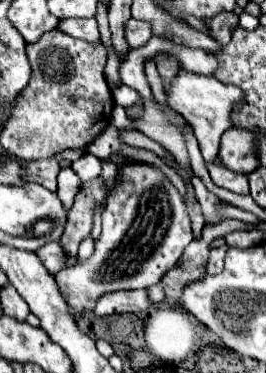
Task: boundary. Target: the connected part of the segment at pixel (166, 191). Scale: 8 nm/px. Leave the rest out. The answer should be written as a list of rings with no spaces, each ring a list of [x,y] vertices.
[[[149,163],[125,165],[121,179],[107,195],[103,207],[103,229],[95,241],[93,255],[55,275],[69,313],[81,317],[93,311],[95,301],[105,293],[157,285],[161,277],[179,263],[183,249],[191,241],[191,219],[185,201],[165,173]]]

